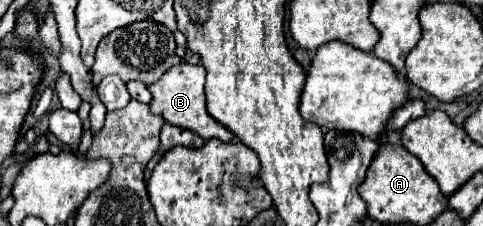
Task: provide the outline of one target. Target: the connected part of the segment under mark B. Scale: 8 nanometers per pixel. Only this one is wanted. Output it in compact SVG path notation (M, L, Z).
M187 62L177 64L175 68L171 68L163 78L159 78L155 84L149 86L153 100L151 100L151 112L163 116L169 124L175 126L183 126L195 134L199 134L203 140L211 140L211 138L219 138L221 142L231 142L235 140L235 136L229 132L229 128L225 128L223 124L219 124L205 108L205 68L201 64L193 66Z

